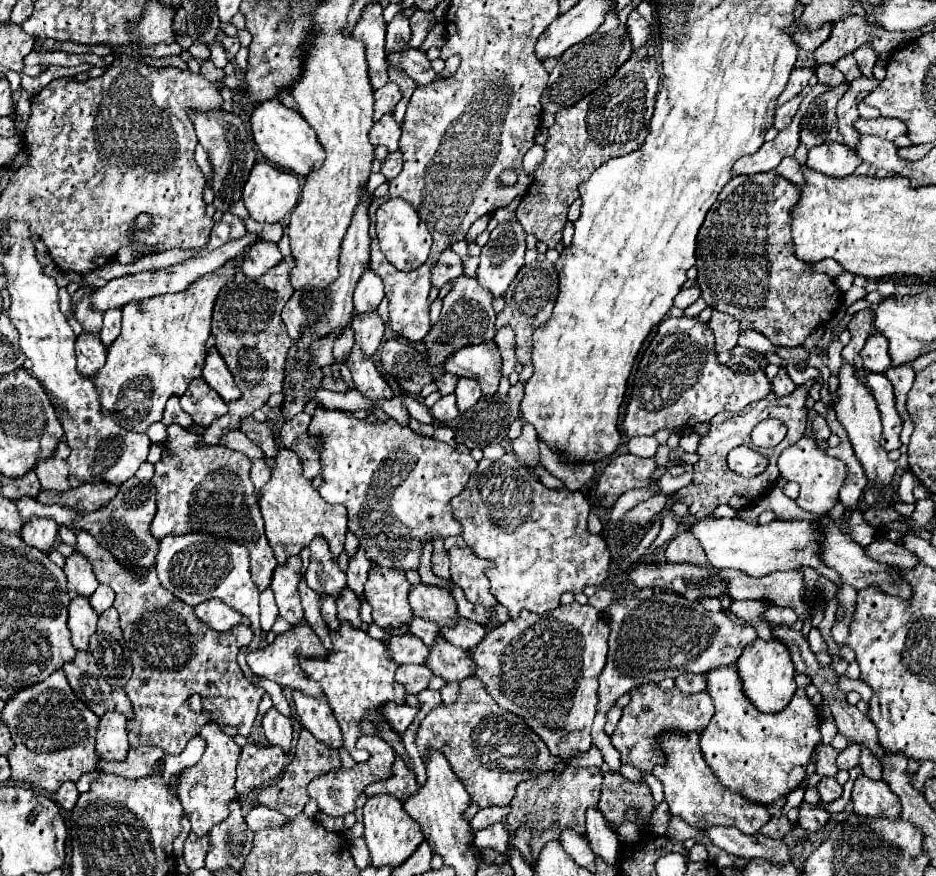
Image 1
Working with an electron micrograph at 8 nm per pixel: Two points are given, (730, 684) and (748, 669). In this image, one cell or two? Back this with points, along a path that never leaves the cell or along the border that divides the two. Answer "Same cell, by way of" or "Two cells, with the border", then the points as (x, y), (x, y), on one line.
Two cells, with the border (735, 665), (737, 675), (741, 680), (741, 689), (744, 691), (744, 696), (760, 712), (781, 712), (792, 701), (797, 688)

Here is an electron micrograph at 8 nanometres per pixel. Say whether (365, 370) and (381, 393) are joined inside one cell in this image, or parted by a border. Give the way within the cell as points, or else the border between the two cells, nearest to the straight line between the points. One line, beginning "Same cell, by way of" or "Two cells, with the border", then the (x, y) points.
Same cell, by way of (368, 381)

